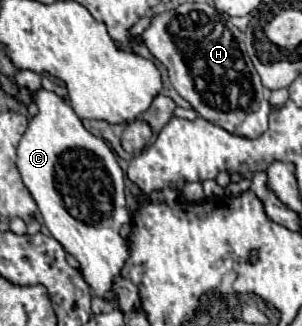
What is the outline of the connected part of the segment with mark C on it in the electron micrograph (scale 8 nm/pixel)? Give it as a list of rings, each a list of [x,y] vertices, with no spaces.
[[[40,89],[36,93],[36,105],[38,115],[30,119],[18,145],[16,167],[22,183],[34,197],[52,237],[66,253],[78,259],[86,283],[98,297],[112,299],[110,287],[114,277],[120,275],[122,261],[126,261],[126,241],[118,231],[124,223],[130,223],[130,209],[124,197],[124,173],[106,141],[88,133],[64,99]]]

